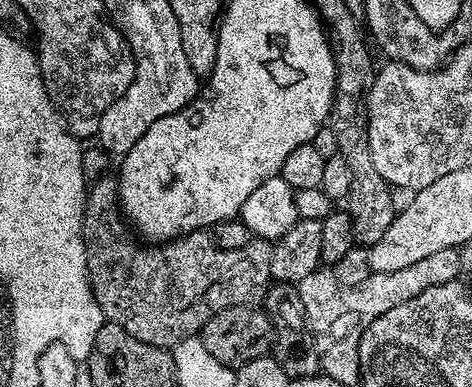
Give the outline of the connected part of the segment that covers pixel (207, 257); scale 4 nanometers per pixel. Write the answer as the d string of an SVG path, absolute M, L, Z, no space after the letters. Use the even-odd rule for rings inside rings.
M104 176L101 180L91 181L88 200L84 204L82 238L86 246L86 270L91 291L105 321L122 326L122 330L138 338L138 342L159 348L171 350L186 337L197 335L210 318L227 307L252 306L263 301L265 290L260 284L270 284L272 280L270 260L274 244L271 240L254 238L242 246L242 250L222 250L213 242L211 231L201 230L188 232L176 240L165 240L152 247L141 242L126 227L120 211L118 184L113 177L112 180Z

